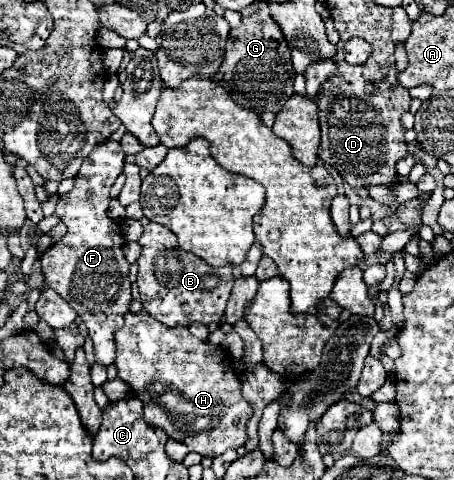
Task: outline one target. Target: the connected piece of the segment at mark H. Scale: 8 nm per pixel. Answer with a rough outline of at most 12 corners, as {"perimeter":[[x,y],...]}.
{"perimeter":[[146,311],[116,331],[144,417],[202,457],[248,441],[222,347]]}

